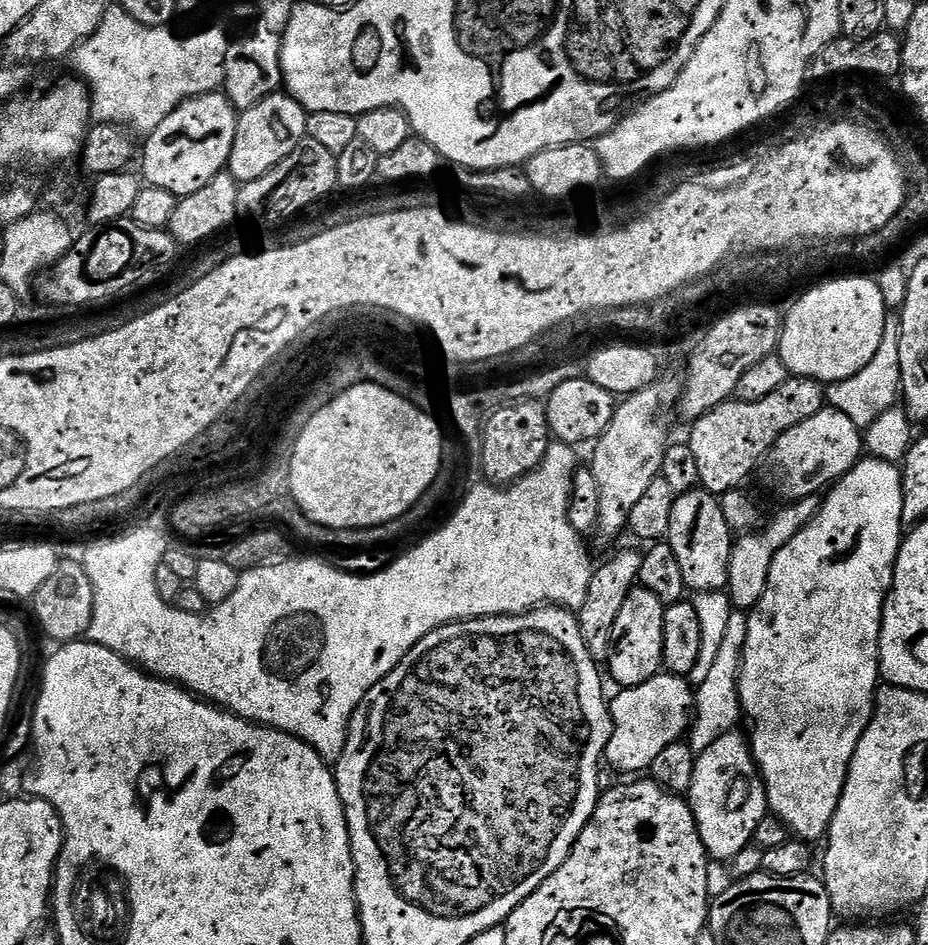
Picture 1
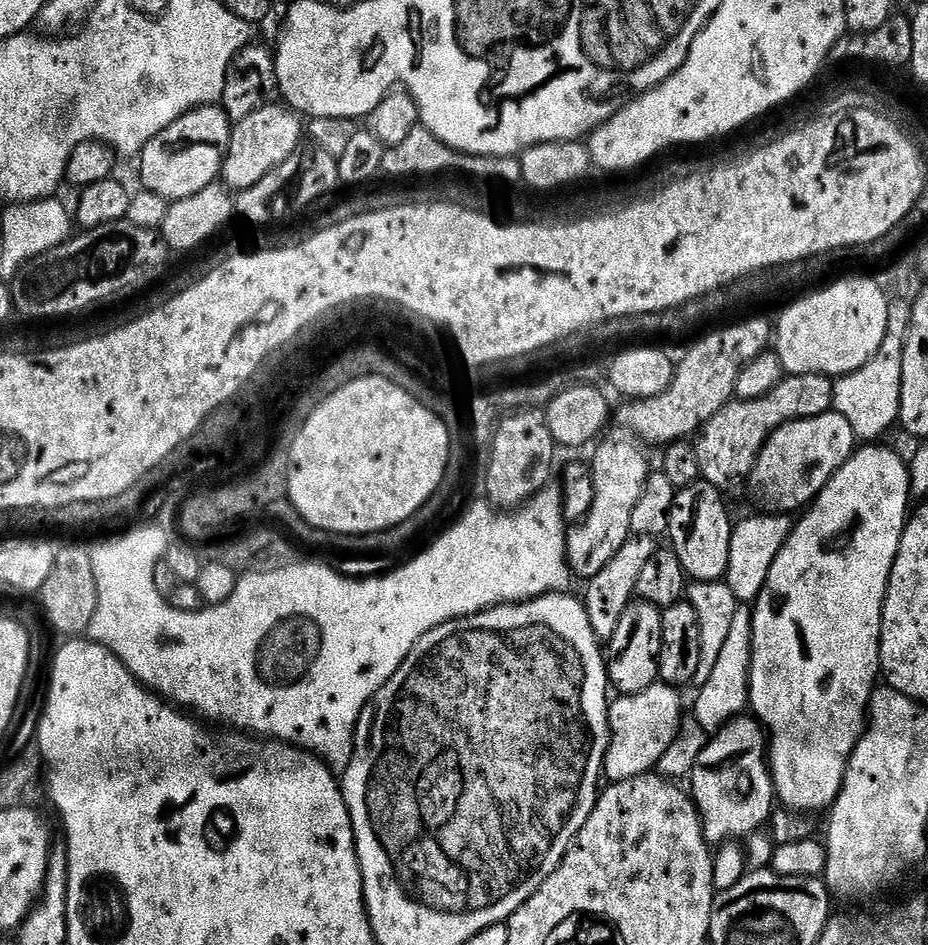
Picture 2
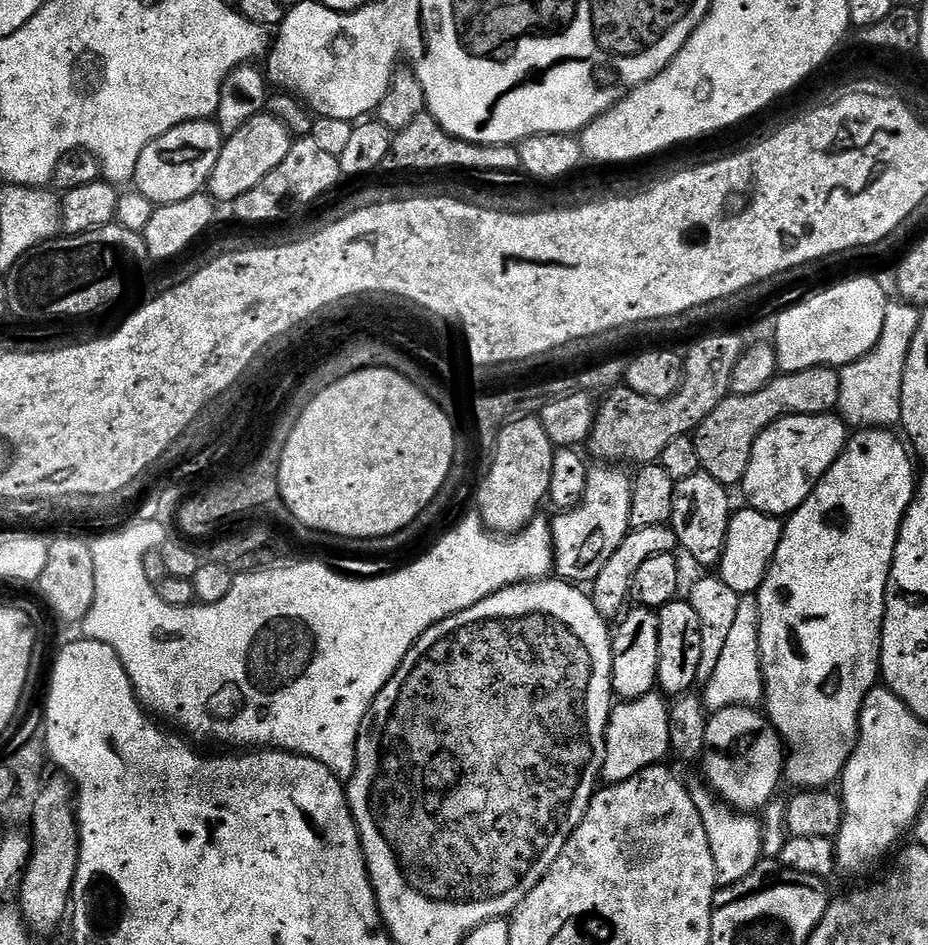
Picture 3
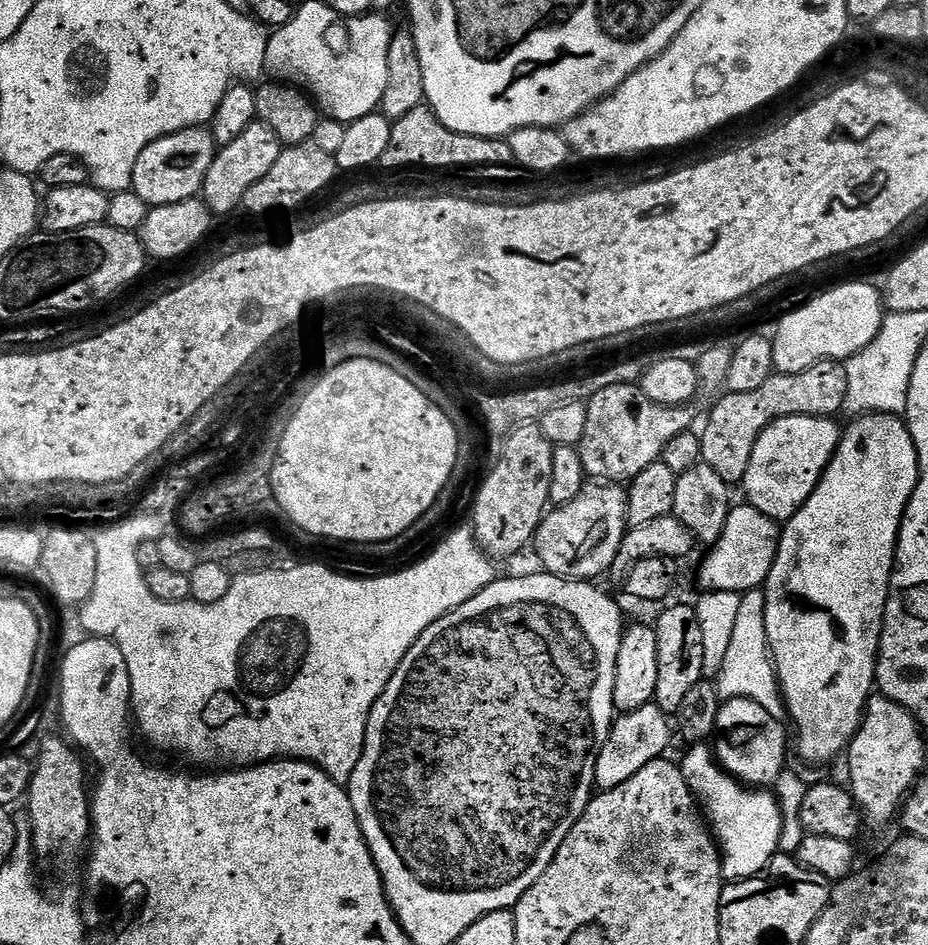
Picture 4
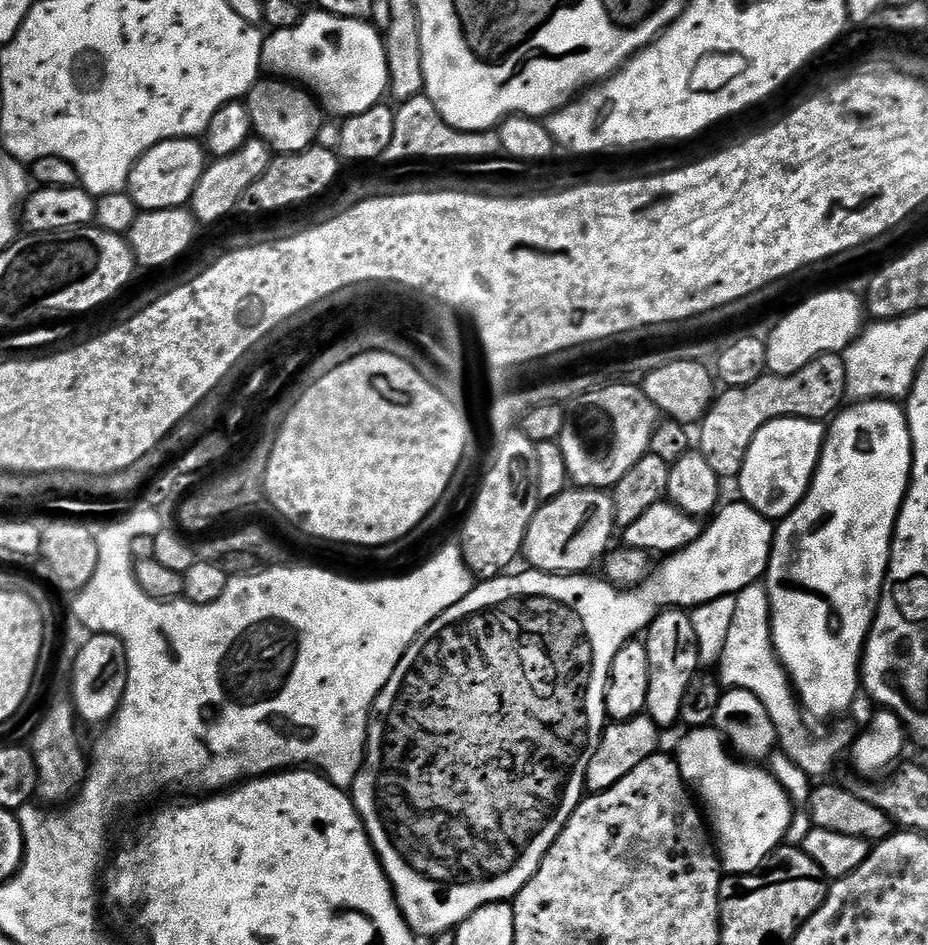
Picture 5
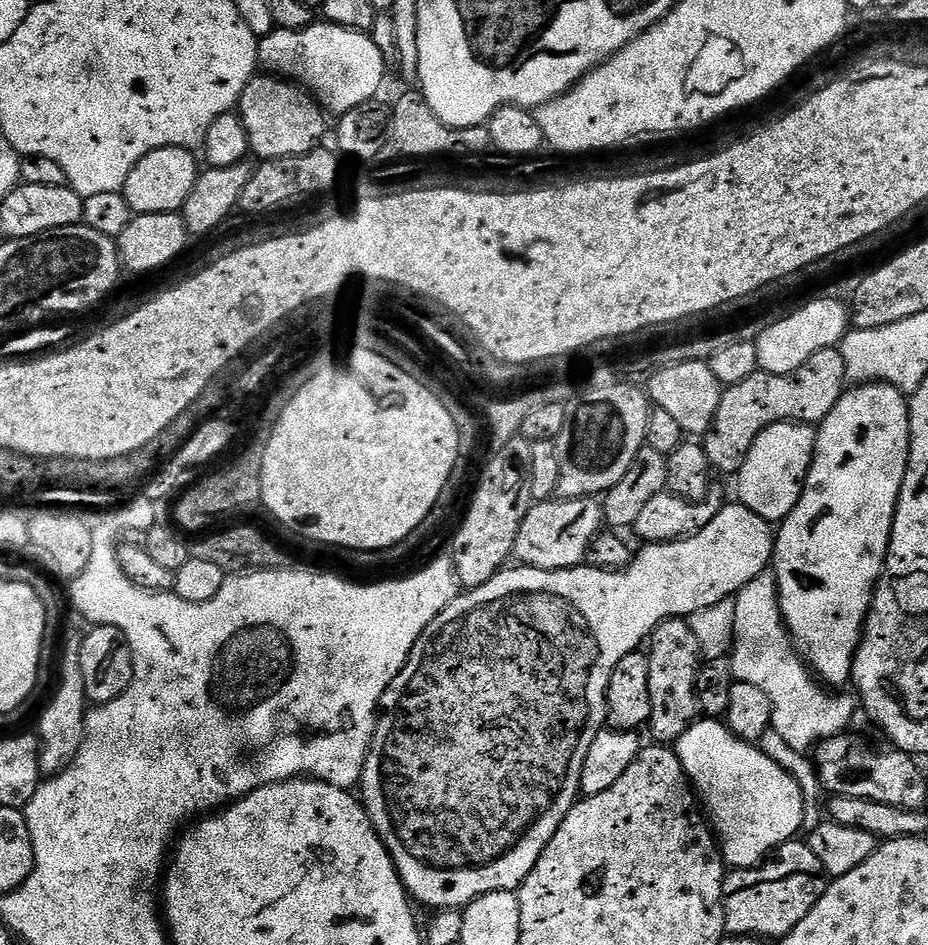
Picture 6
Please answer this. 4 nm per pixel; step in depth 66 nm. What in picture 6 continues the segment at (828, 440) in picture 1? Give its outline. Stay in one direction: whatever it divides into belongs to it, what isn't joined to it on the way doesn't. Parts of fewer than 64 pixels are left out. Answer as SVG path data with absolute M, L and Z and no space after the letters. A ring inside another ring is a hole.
M775 424L750 446L750 454L742 462L740 471L735 473L736 492L739 503L747 506L754 514L769 522L783 522L798 506L804 489L804 479L812 465L812 455L816 449L815 427L807 424Z

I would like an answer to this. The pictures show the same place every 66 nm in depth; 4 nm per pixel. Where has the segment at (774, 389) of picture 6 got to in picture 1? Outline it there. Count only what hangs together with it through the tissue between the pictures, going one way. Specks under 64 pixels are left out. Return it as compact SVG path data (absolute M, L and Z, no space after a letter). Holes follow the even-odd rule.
M805 376L789 378L774 394L758 402L742 402L730 399L710 410L691 425L692 433L686 436L690 451L698 465L700 487L719 498L728 492L737 491L740 484L756 467L765 463L772 448L798 422L814 418L826 406L826 388L819 380Z

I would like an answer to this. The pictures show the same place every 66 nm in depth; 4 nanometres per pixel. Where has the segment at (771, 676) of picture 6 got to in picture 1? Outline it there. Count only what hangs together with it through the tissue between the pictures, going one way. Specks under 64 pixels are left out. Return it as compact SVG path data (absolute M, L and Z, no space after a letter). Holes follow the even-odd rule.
M733 610L730 622L726 625L726 635L722 638L722 647L714 657L714 667L710 670L710 678L699 685L694 692L694 723L690 728L690 743L693 752L699 754L709 748L718 738L737 727L742 720L740 707L740 658L746 646L746 626L748 625L748 612Z

